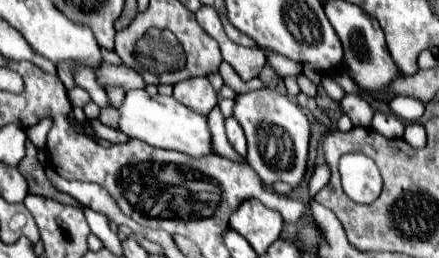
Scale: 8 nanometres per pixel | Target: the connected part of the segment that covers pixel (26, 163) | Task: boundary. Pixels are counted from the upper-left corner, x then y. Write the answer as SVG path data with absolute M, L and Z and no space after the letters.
M28 139L26 141L25 158L19 162L19 172L23 174L23 178L27 178L31 194L39 194L43 198L51 198L51 200L57 200L61 204L71 204L71 206L81 208L81 210L85 208L83 204L75 202L75 198L71 198L69 194L63 194L63 192L55 190L55 186L51 186L51 182L47 182L45 170L43 170L43 166L37 160L37 148Z

